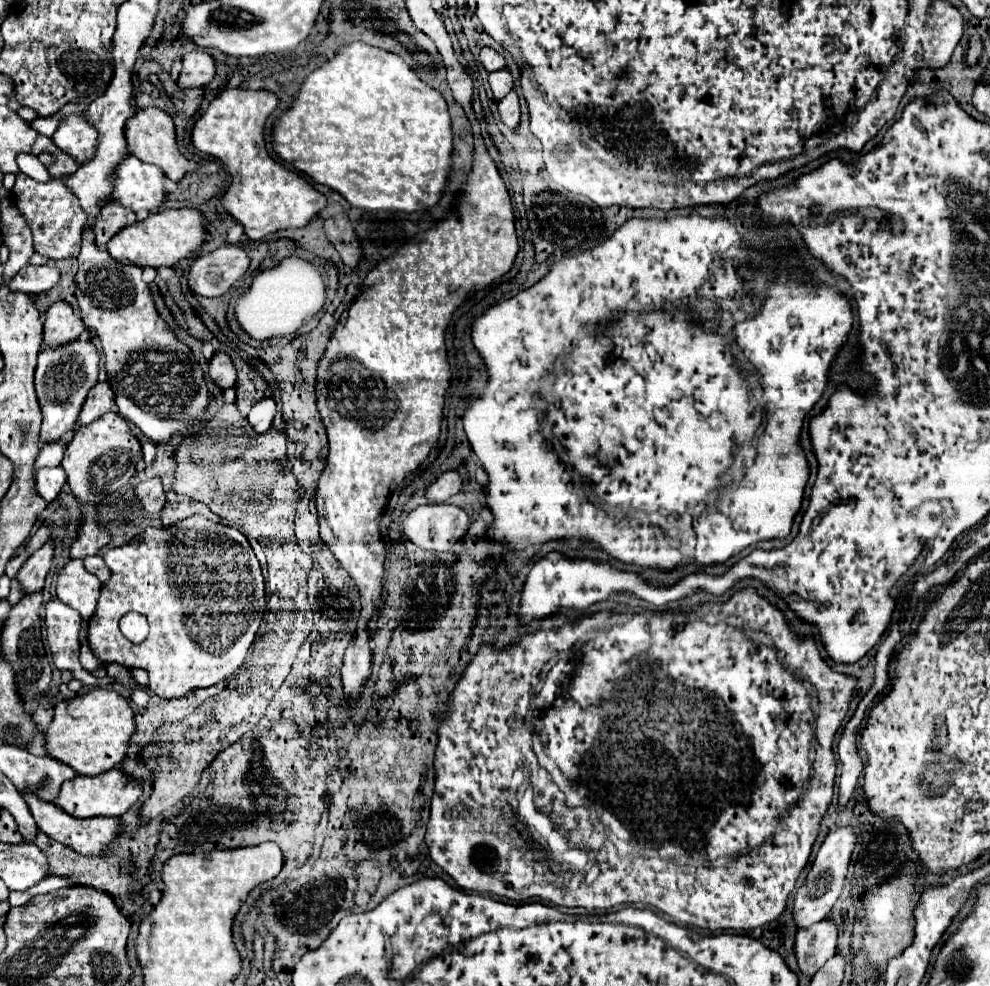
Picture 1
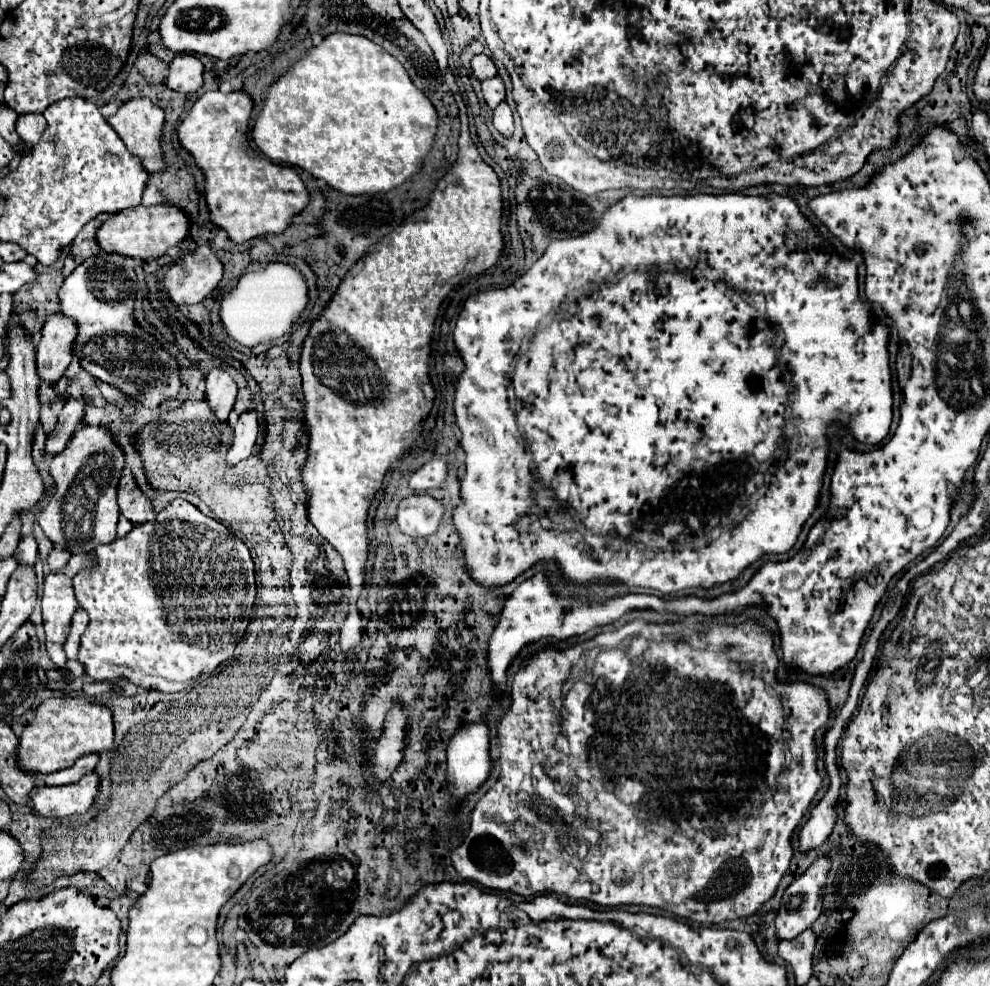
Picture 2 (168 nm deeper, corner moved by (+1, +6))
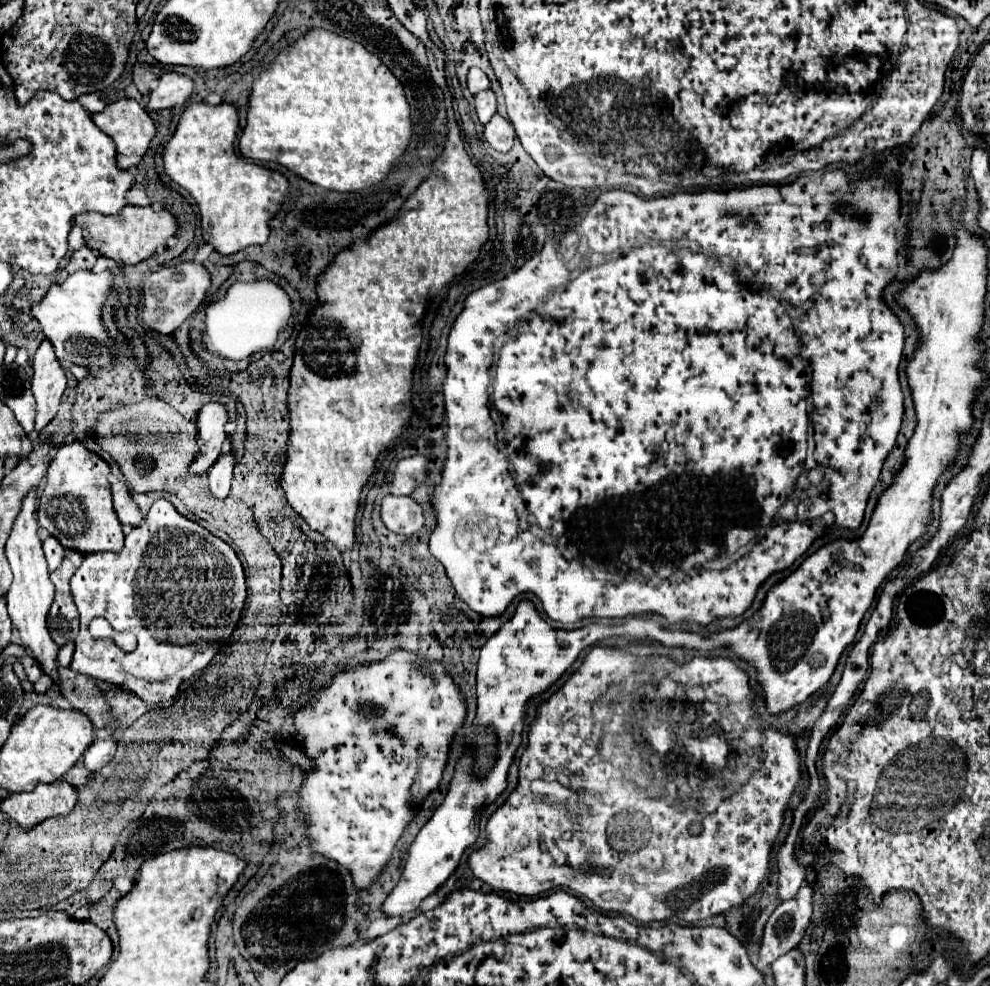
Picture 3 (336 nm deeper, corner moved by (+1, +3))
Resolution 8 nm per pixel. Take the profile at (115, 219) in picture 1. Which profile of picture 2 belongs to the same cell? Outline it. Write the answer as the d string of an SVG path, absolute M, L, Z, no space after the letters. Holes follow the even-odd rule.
M93 220L93 222L87 222L83 226L83 230L77 234L77 238L73 240L71 244L71 252L65 260L65 266L63 266L63 276L69 276L81 262L85 262L87 258L95 256L101 252L101 248L97 246L97 240L95 240L95 228L101 224L101 220Z

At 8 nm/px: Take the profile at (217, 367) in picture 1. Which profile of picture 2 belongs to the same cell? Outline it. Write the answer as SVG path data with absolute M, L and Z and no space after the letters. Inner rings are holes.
M213 368L207 376L207 394L205 400L209 402L211 412L219 422L227 422L229 412L233 410L237 396L237 384L223 368Z

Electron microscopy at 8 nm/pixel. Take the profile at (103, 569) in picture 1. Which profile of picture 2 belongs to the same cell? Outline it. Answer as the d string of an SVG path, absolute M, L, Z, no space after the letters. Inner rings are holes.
M73 554L71 560L57 572L49 572L45 576L45 588L43 588L43 628L45 628L45 634L47 634L47 652L51 656L51 660L55 662L57 668L65 666L67 658L65 658L65 652L63 652L63 644L69 636L69 626L71 626L71 618L77 610L77 600L73 598L73 586L71 586L71 580L73 580L73 574L77 574L77 570L81 570L81 566L89 566L91 564L91 556L89 554Z

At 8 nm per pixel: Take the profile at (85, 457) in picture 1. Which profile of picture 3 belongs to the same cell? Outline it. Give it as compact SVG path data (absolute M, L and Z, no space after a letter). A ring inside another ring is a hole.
M81 441L57 447L55 459L47 469L47 483L39 501L39 525L47 529L65 549L79 553L123 549L123 531L113 513L113 497L109 483L111 467L97 453L89 451Z

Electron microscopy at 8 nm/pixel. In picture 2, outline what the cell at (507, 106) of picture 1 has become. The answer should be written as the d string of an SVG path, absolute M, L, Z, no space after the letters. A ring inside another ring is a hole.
M501 102L495 108L495 112L493 112L493 126L505 138L509 138L513 134L513 114L511 114L511 108L509 108L507 102Z

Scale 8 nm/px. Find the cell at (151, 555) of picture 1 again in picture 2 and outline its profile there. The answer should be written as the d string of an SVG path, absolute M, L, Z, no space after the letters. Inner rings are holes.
M175 498L173 502L169 502L167 508L163 508L157 514L153 522L135 526L127 536L117 538L109 546L97 546L93 552L97 556L95 566L79 570L73 578L73 590L79 608L83 608L89 614L89 626L81 636L81 648L77 656L77 662L85 666L87 676L91 676L97 682L115 682L117 678L125 678L131 684L143 688L176 693L192 689L195 680L199 680L205 674L211 674L221 662L233 656L233 646L237 646L237 638L241 638L241 634L245 634L245 626L249 626L249 620L245 618L249 618L249 612L253 610L257 586L255 580L217 580L255 578L247 546L237 536L233 536L221 522L205 516L187 500ZM151 578L163 578L167 584L175 582L175 586L153 586ZM157 588L161 590L161 596L157 594ZM161 602L165 602L165 610L171 612L171 620L199 622L167 622ZM185 636L195 636L195 642L189 642Z

